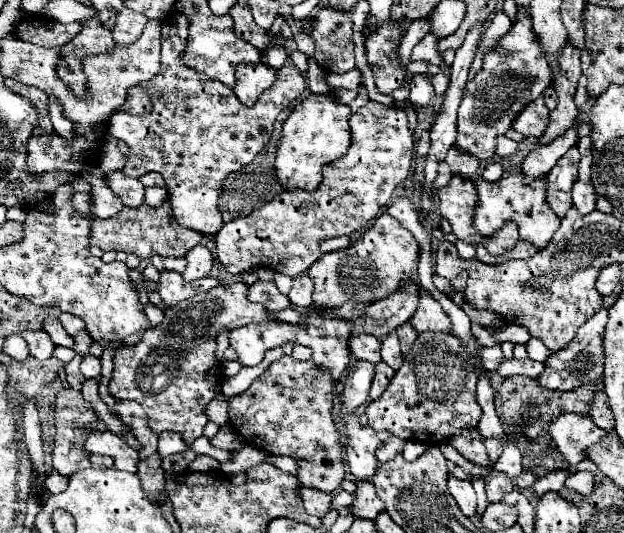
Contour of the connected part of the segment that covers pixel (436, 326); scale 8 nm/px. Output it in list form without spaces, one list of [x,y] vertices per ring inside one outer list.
[[[421,288],[421,306],[417,308],[417,314],[409,322],[417,328],[417,332],[425,332],[425,330],[451,332],[449,316],[443,312],[439,302],[433,300],[433,296],[423,288]]]

